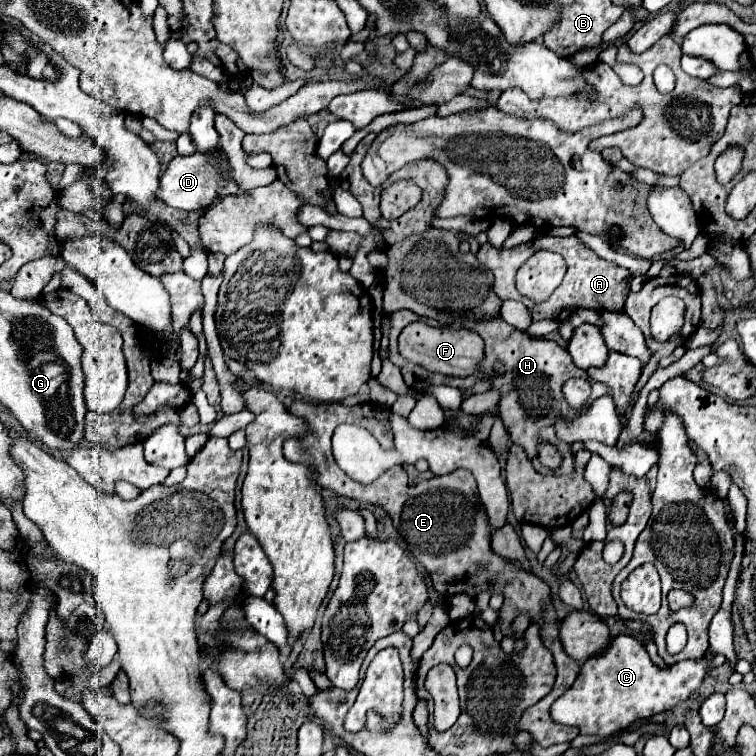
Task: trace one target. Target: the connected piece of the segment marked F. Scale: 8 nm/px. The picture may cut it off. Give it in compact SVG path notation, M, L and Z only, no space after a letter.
M422 321L410 323L398 339L398 349L404 359L414 365L420 365L428 371L442 375L466 375L476 373L484 361L484 341L472 329L448 329L448 327L430 327Z

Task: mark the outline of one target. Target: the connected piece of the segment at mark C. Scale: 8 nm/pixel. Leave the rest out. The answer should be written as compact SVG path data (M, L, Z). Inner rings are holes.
M620 633L610 639L608 649L580 663L580 677L576 677L572 687L552 705L552 719L562 725L578 727L580 735L608 737L626 729L636 719L654 717L666 709L672 709L676 703L690 699L700 689L706 671L722 665L724 661L726 657L712 655L678 661L660 669L652 663L644 645L636 637Z

